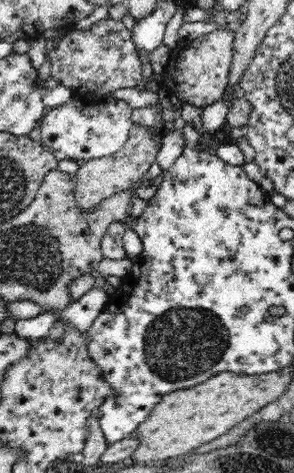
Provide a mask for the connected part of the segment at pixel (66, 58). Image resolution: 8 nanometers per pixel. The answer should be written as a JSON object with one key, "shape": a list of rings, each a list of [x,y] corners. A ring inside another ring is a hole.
{"shape":[[[101,19],[89,29],[69,30],[58,41],[58,46],[46,53],[51,63],[50,77],[69,87],[73,92],[108,97],[117,89],[136,87],[141,81],[142,61],[129,29],[122,20]]]}

